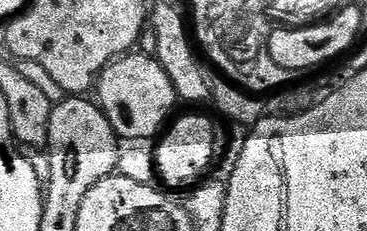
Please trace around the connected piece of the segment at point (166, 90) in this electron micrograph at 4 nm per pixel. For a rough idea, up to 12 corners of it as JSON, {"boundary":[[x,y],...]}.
{"boundary":[[154,56],[99,74],[97,103],[127,142],[158,137],[177,105]]}

